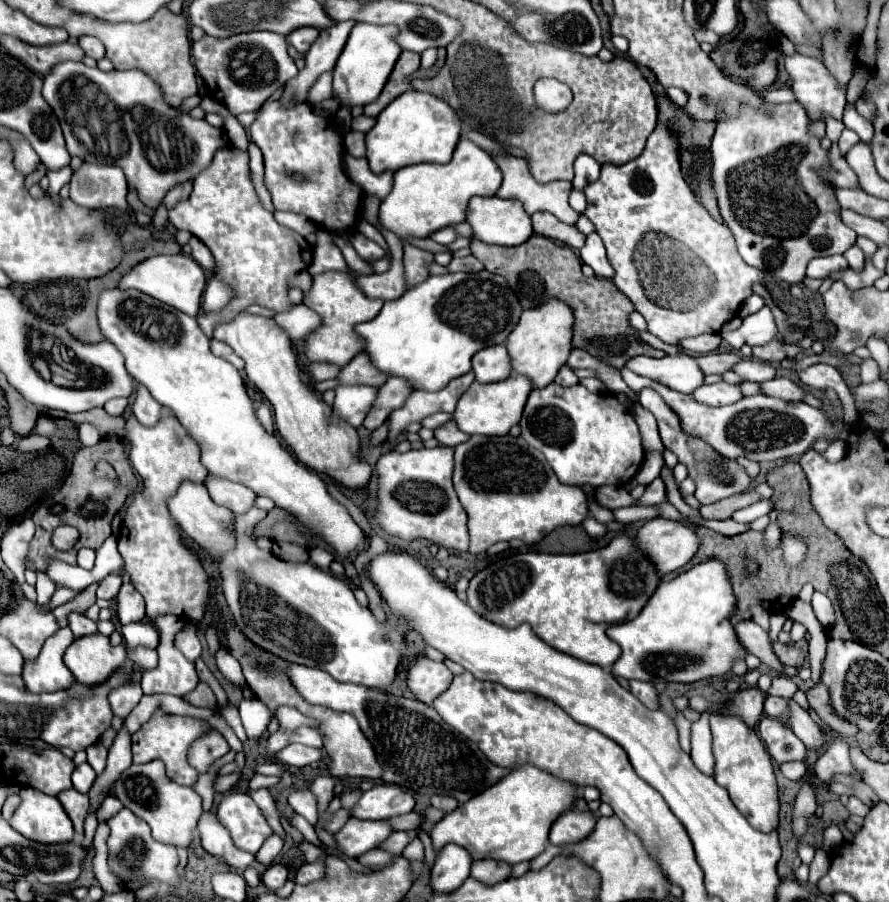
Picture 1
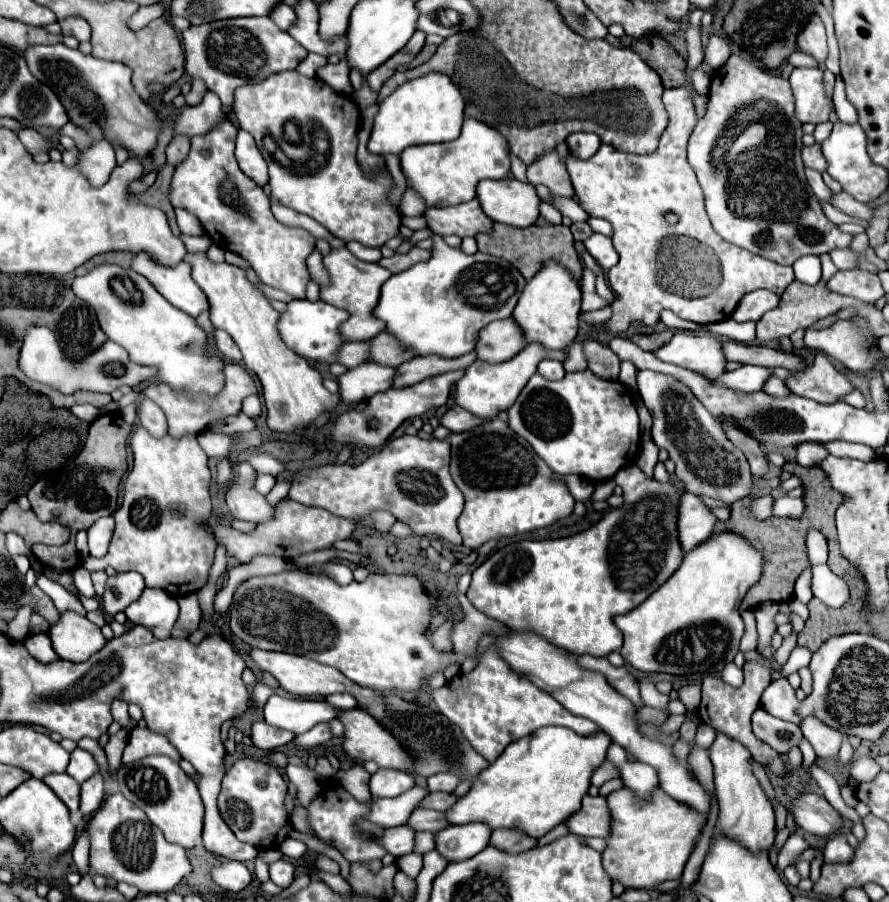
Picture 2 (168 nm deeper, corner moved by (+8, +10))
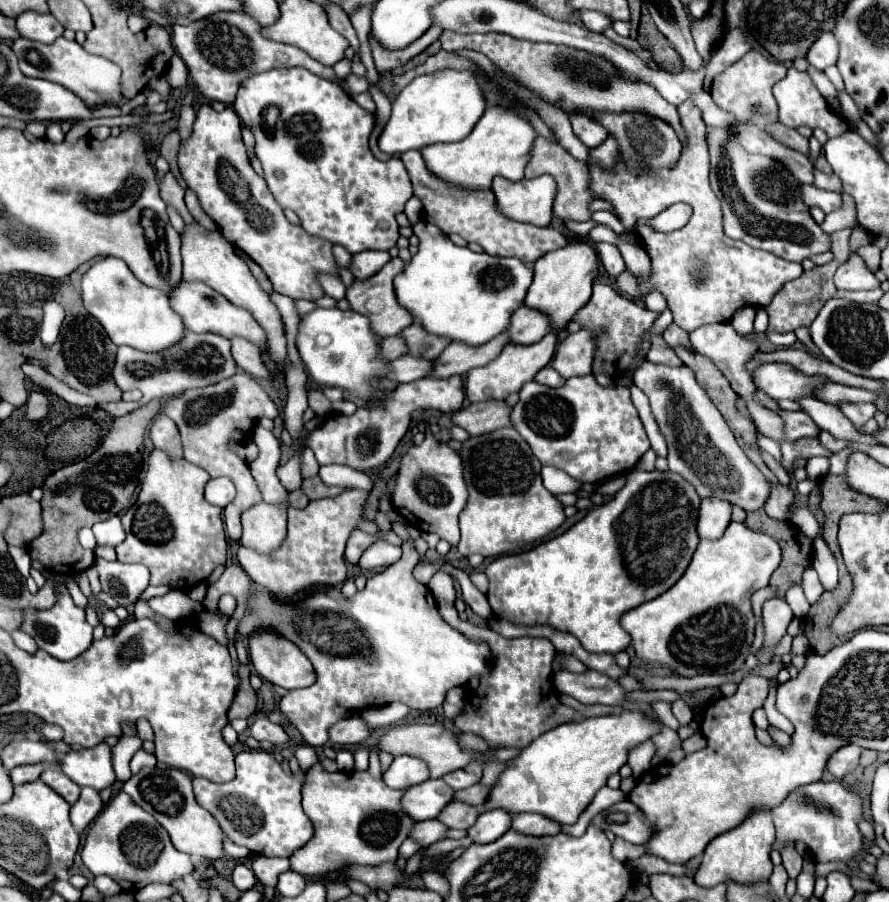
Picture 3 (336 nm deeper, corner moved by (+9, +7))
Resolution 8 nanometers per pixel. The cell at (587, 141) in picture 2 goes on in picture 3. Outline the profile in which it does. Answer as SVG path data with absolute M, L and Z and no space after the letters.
M575 115L575 117L571 117L571 125L573 125L573 133L577 133L577 137L589 149L595 149L597 145L601 145L607 139L607 131L599 123L589 119L589 117Z

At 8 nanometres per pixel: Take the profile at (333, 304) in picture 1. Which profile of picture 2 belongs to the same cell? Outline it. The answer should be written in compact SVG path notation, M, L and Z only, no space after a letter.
M348 248L342 250L330 250L328 256L324 256L324 266L330 274L332 284L326 288L320 288L320 298L332 306L338 306L342 310L350 312L350 318L342 324L342 336L348 342L360 342L360 340L372 340L376 334L380 334L386 328L386 322L380 322L372 312L378 306L380 300L380 288L384 280L392 276L392 272L380 264L362 262L356 256L348 252Z

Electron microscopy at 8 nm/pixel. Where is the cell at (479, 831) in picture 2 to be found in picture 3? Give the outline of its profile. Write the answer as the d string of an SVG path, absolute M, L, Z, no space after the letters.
M493 809L493 811L481 813L475 825L467 829L467 835L473 839L473 843L485 845L485 843L497 841L505 831L509 831L509 825L511 825L509 813L503 809Z

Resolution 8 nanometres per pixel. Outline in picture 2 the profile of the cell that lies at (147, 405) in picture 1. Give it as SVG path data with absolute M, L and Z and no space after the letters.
M148 398L142 400L142 404L138 406L138 418L140 424L156 438L162 438L168 434L168 424L166 424L166 416L162 412L162 408L158 408L154 402L150 402Z

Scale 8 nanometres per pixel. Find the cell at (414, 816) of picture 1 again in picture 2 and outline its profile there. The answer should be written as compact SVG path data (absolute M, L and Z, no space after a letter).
M432 792L430 796L426 796L424 800L422 800L422 808L434 808L434 810L448 810L448 808L452 808L454 804L456 804L456 800L458 800L458 796L456 794L448 794L448 792Z

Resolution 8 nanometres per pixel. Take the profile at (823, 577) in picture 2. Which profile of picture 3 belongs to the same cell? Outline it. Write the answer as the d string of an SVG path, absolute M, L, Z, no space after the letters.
M815 539L813 543L813 569L819 575L819 581L825 591L835 591L839 581L837 581L837 563L833 553L829 551L827 543L823 539Z

